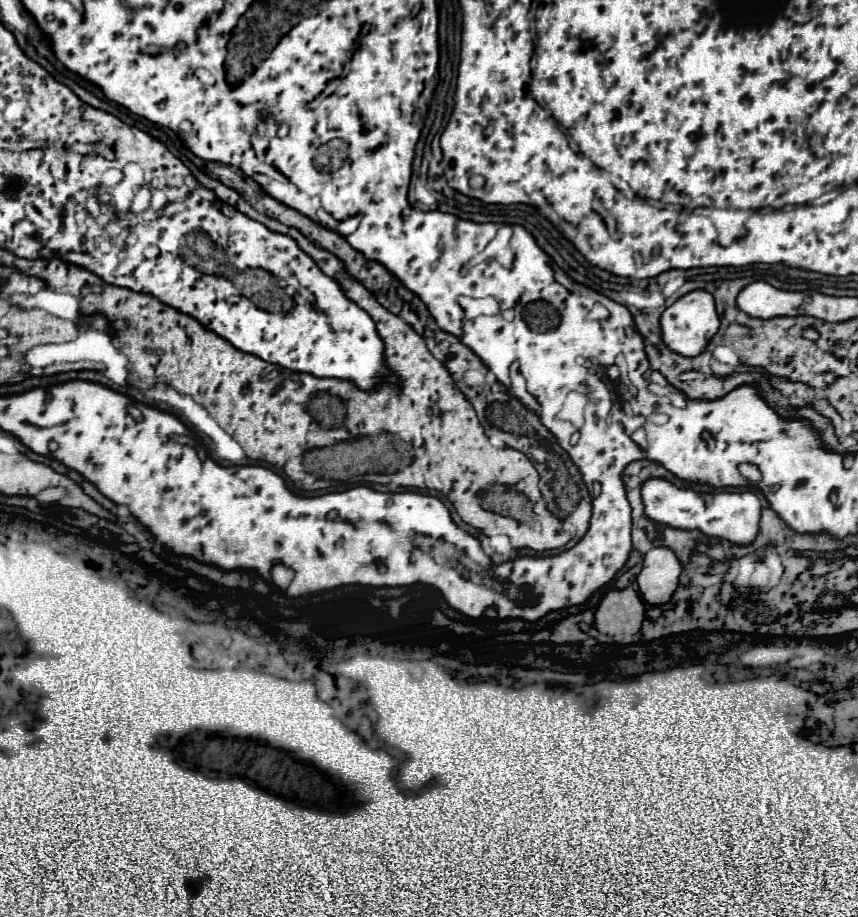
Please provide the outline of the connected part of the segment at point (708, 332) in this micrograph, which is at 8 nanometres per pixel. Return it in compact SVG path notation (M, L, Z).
M693 290L685 296L681 296L677 300L677 306L673 302L671 306L666 308L661 315L660 324L662 325L663 343L669 349L675 350L675 352L685 357L695 357L707 348L711 338L717 334L721 322L719 315L715 312L713 296L707 290Z

